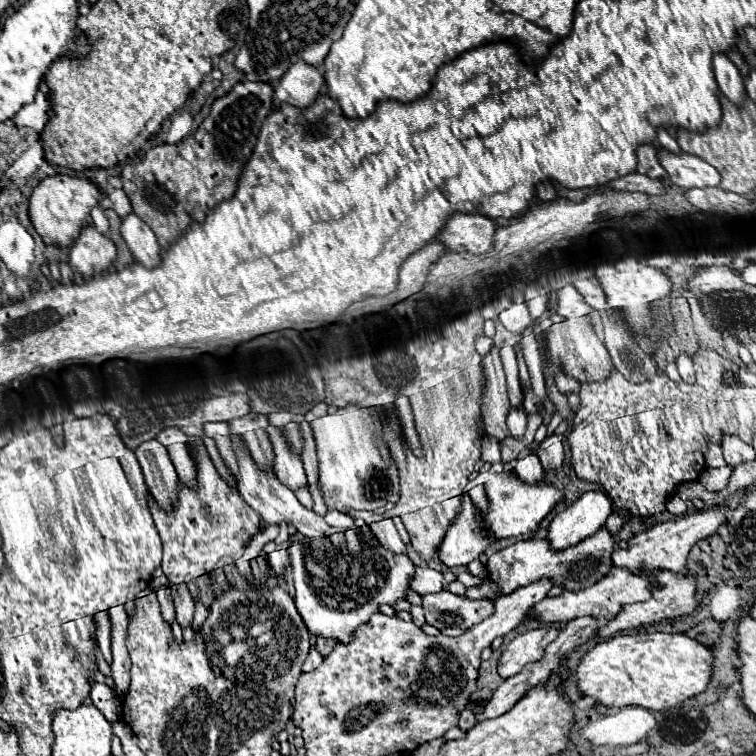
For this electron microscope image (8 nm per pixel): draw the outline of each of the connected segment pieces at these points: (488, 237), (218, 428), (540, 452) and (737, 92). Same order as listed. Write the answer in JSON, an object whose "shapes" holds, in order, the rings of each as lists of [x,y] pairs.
{"shapes":[[[[454,214],[438,240],[446,244],[448,252],[486,254],[494,250],[496,220],[484,214]]],[[[208,422],[204,426],[204,434],[212,436],[212,438],[216,438],[216,436],[228,436],[230,428],[228,428],[226,422]]],[[[550,436],[536,450],[536,456],[544,470],[558,470],[562,466],[562,462],[564,462],[562,440],[564,440],[562,436]]],[[[716,54],[714,56],[714,74],[720,86],[720,92],[734,102],[736,106],[744,108],[744,98],[746,98],[746,90],[744,90],[744,78],[738,72],[738,68],[724,56],[724,54]]]]}

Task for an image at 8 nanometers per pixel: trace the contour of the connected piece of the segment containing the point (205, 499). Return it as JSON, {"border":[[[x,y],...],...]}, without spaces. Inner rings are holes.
{"border":[[[210,462],[206,468],[198,468],[196,492],[180,490],[180,502],[172,514],[164,514],[164,510],[152,498],[148,500],[148,506],[154,522],[158,524],[164,546],[162,570],[172,584],[188,584],[202,574],[236,562],[244,554],[248,536],[252,536],[262,522],[262,518],[220,478]]]}

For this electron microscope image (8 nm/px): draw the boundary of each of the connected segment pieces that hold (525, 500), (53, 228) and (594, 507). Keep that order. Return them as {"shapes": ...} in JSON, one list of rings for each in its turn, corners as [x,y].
{"shapes":[[[[512,470],[502,472],[502,474],[494,474],[490,478],[490,482],[486,484],[486,490],[488,490],[490,506],[488,506],[488,512],[480,512],[480,518],[490,528],[492,536],[498,538],[498,540],[534,532],[538,528],[538,524],[564,498],[564,492],[558,490],[556,486],[542,482],[542,480],[536,482],[536,484],[526,484],[520,478],[516,478],[516,474]]],[[[66,174],[48,176],[32,192],[30,204],[28,204],[28,216],[34,230],[40,234],[46,246],[70,248],[80,236],[80,230],[92,224],[90,210],[100,206],[100,198],[102,198],[100,190],[88,180],[66,176]]],[[[602,490],[586,492],[578,502],[560,510],[548,526],[552,550],[566,550],[580,540],[594,536],[612,514],[612,500]]]]}

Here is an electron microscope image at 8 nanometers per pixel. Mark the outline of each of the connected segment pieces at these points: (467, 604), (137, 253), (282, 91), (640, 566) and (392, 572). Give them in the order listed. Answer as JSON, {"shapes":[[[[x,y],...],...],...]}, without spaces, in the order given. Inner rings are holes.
{"shapes":[[[[450,590],[438,594],[424,594],[422,608],[426,612],[426,622],[444,630],[444,628],[470,628],[494,610],[494,602],[488,598],[472,600],[466,596],[456,596]]],[[[128,214],[120,226],[122,238],[126,240],[134,258],[146,268],[156,268],[162,262],[162,248],[156,234],[136,214]]],[[[296,62],[274,86],[274,108],[278,108],[282,102],[296,108],[306,108],[322,92],[322,86],[324,76],[318,68],[306,62]]],[[[712,506],[708,510],[698,510],[694,514],[678,516],[674,520],[670,520],[670,522],[654,524],[646,532],[640,532],[634,538],[630,538],[626,550],[620,550],[620,548],[614,550],[612,552],[612,566],[626,568],[632,574],[646,574],[646,572],[664,570],[664,568],[672,570],[672,572],[682,572],[686,568],[686,558],[688,558],[690,548],[698,540],[716,534],[720,524],[726,522],[726,512],[728,512],[726,506]]],[[[368,526],[296,542],[288,548],[288,554],[296,586],[296,610],[308,632],[338,644],[348,644],[358,626],[378,612],[380,604],[394,606],[398,600],[404,600],[410,576],[414,574],[412,560],[406,554],[384,550]]]]}

